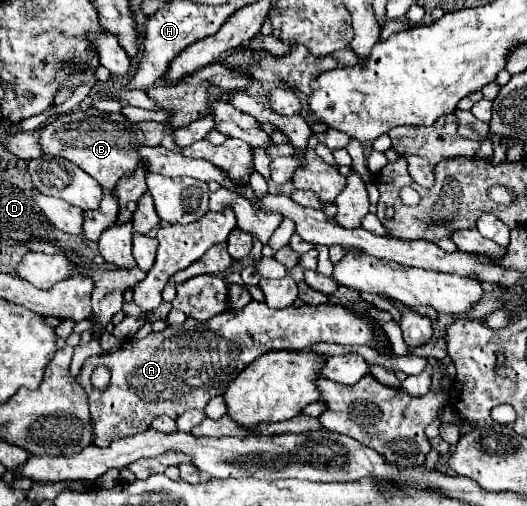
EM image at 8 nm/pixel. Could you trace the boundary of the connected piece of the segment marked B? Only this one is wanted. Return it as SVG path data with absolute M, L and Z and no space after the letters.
M97 108L73 110L71 114L61 114L49 126L41 128L41 148L45 154L61 156L77 164L81 170L91 174L101 188L113 190L117 180L131 174L139 164L139 148L145 146L145 136L141 128L127 120L121 112L99 112Z

